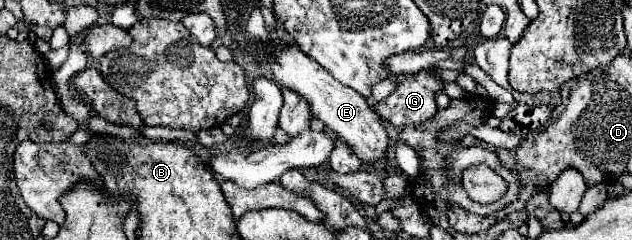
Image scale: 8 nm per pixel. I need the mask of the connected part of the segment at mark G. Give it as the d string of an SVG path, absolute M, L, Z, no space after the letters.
M419 71L403 79L389 97L379 101L375 113L395 127L425 123L437 111L435 91L441 91L441 81L437 81L435 71Z

